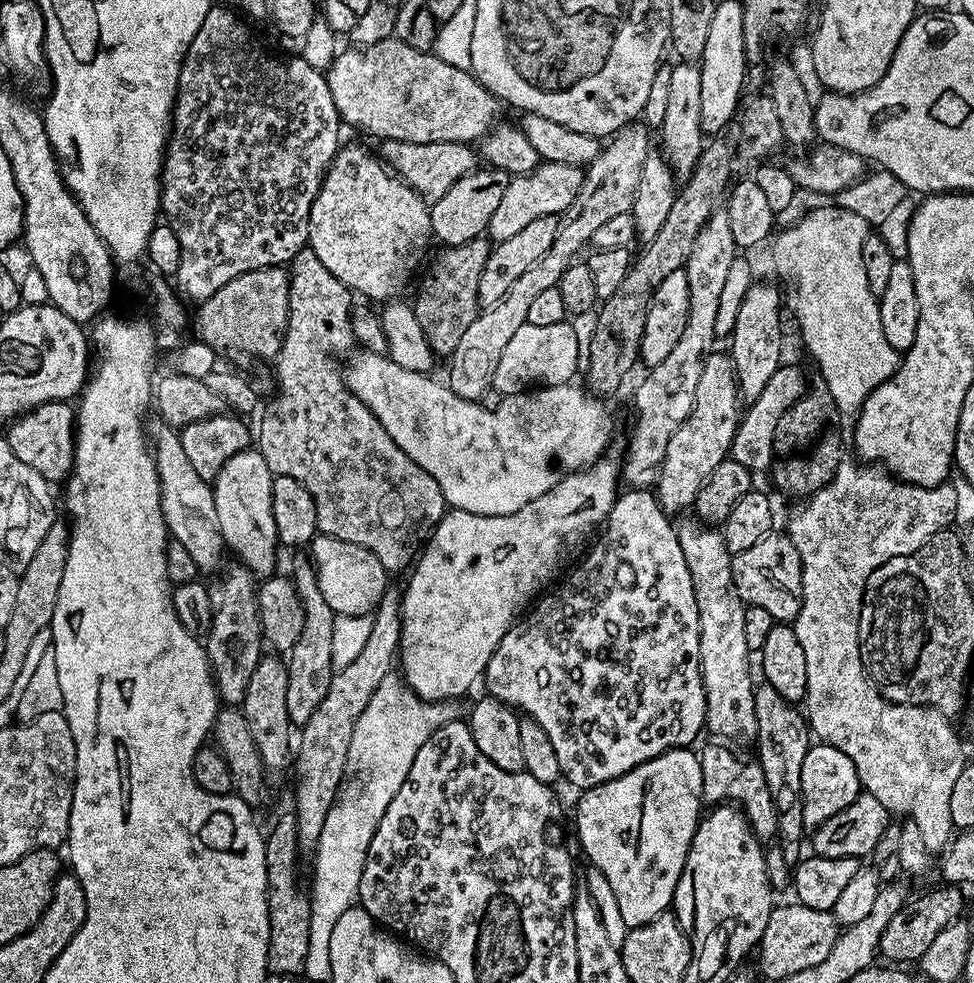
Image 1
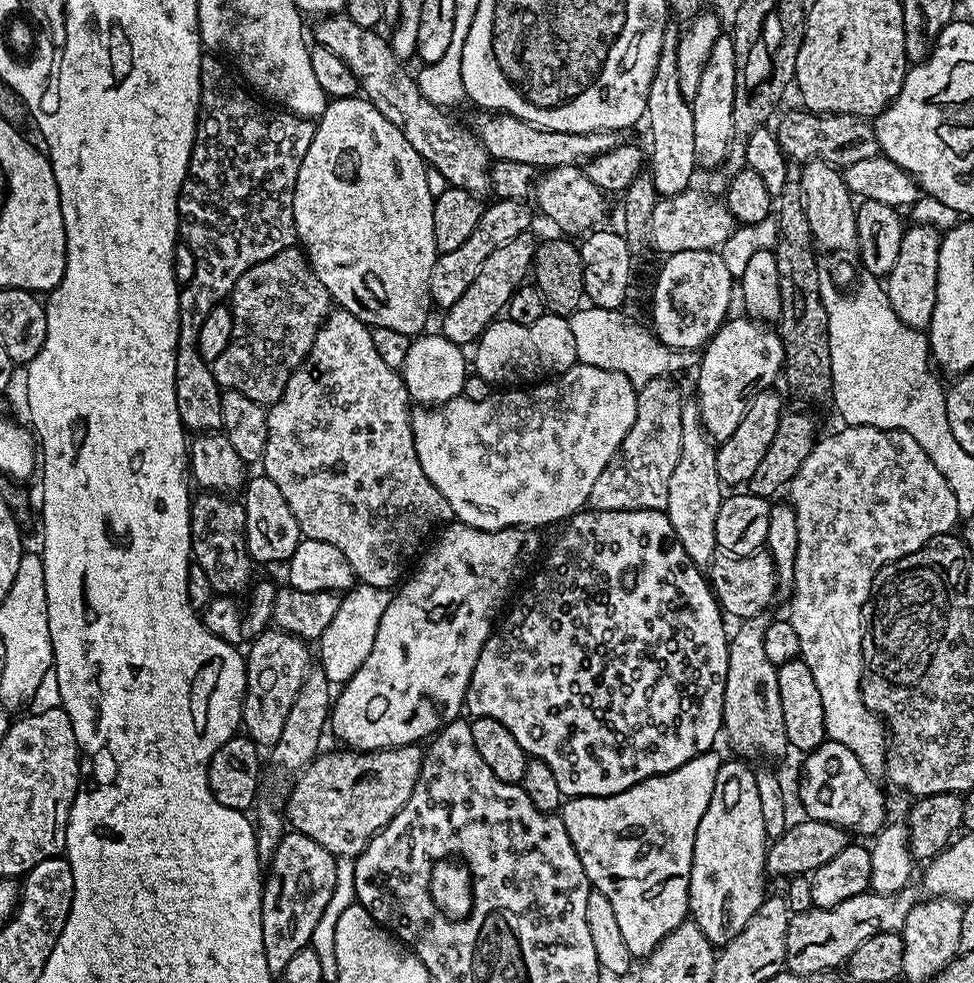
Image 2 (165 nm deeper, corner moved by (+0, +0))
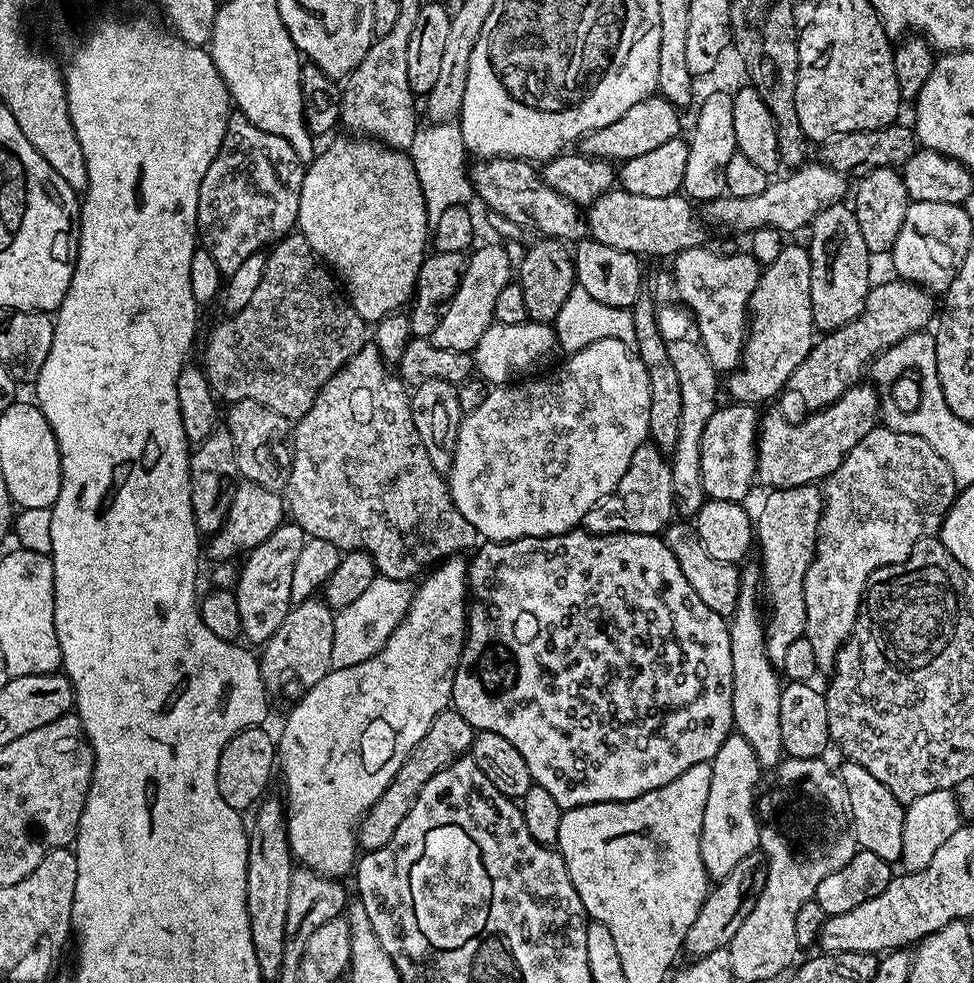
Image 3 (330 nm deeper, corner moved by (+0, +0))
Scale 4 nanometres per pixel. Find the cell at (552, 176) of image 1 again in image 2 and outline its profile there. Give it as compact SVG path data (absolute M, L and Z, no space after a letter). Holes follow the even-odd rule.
M497 199L495 203L489 208L487 205L481 211L478 226L474 226L470 238L466 238L466 242L462 242L458 250L441 252L437 255L434 270L430 270L430 286L428 287L433 305L437 309L447 310L450 306L454 306L454 302L458 302L458 298L462 298L462 293L470 287L470 282L474 282L478 270L482 270L482 262L486 262L486 258L494 254L498 246L506 246L510 238L518 238L518 234L529 231L528 223L531 222L532 216L528 213L529 205L525 201Z

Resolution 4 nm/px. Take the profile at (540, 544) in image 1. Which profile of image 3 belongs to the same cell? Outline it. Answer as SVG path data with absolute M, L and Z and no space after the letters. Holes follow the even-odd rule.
M457 554L448 557L446 560L439 561L420 582L420 588L418 584L418 587L412 593L412 601L408 607L407 614L401 619L400 624L390 634L389 640L382 648L374 653L372 657L359 662L358 665L337 668L326 673L322 678L322 682L314 682L314 686L307 689L301 695L304 697L289 710L288 717L284 720L284 729L281 730L280 736L278 732L278 772L279 775L280 772L284 775L285 797L283 796L283 799L286 801L289 850L292 856L303 867L312 868L315 872L322 873L323 876L344 878L347 872L349 875L353 871L354 865L358 860L357 830L360 820L363 819L365 813L370 810L370 806L386 790L386 786L390 786L390 782L398 774L402 762L410 754L410 750L414 750L414 746L418 746L418 742L422 742L426 730L430 730L430 722L434 722L434 718L438 713L445 711L452 702L454 674L456 673L456 667L464 649L464 634L468 626L468 617L466 615L466 601L469 599L468 566L465 557Z

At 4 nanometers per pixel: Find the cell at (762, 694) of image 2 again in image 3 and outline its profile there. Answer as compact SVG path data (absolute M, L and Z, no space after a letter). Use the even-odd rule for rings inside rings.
M803 484L802 486L794 486L793 488L778 488L767 493L769 496L765 498L764 505L760 508L760 513L755 513L754 516L754 540L755 543L758 545L758 552L760 548L760 564L758 563L758 571L760 574L760 578L762 581L762 596L763 599L766 601L766 623L763 625L764 630L764 649L766 650L766 654L770 658L770 662L774 665L780 666L783 665L784 659L786 658L786 650L790 647L791 643L795 642L799 636L804 635L804 631L806 630L806 598L804 597L804 583L806 582L806 570L810 566L810 562L812 561L812 555L814 554L814 550L816 549L816 531L818 530L818 526L820 525L820 511L824 508L824 494L823 491L816 484Z

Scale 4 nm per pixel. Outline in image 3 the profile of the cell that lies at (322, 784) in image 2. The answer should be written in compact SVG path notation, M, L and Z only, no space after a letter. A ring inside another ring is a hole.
M455 710L438 713L434 722L430 722L430 730L426 730L422 742L418 742L418 746L414 746L414 750L410 750L410 754L402 762L402 766L396 777L390 782L390 786L386 786L386 790L360 820L358 844L364 852L378 850L382 846L386 846L386 842L390 842L390 838L394 838L394 830L398 830L398 825L402 823L402 818L406 818L410 806L414 806L422 786L426 786L426 782L430 782L430 778L434 778L434 774L438 774L438 770L450 766L458 757L465 755L472 747L473 735L474 730L470 726L470 722L466 722L466 718L462 718L462 714L458 714Z

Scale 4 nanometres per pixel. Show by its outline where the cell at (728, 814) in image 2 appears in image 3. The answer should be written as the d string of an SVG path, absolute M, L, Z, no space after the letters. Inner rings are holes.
M729 734L722 742L718 754L710 761L710 794L706 798L706 810L702 814L700 831L700 853L702 866L713 881L726 878L738 862L748 860L751 852L762 844L760 821L756 818L758 803L756 783L760 780L762 769L750 742L746 738Z

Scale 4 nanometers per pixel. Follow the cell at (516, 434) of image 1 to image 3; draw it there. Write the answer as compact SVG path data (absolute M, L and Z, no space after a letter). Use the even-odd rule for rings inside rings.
M602 338L598 342L590 342L590 346L582 350L571 353L565 360L568 361L560 369L557 367L539 378L528 378L523 382L493 387L486 394L485 401L460 421L452 465L446 473L448 492L452 495L454 506L460 511L462 518L466 518L469 529L476 531L477 528L484 535L485 541L503 542L527 536L557 536L573 531L589 510L601 500L605 500L618 486L618 482L622 482L622 474L626 474L626 466L630 466L634 450L638 450L638 446L642 446L649 439L650 383L646 367L629 345L618 342L618 338Z

